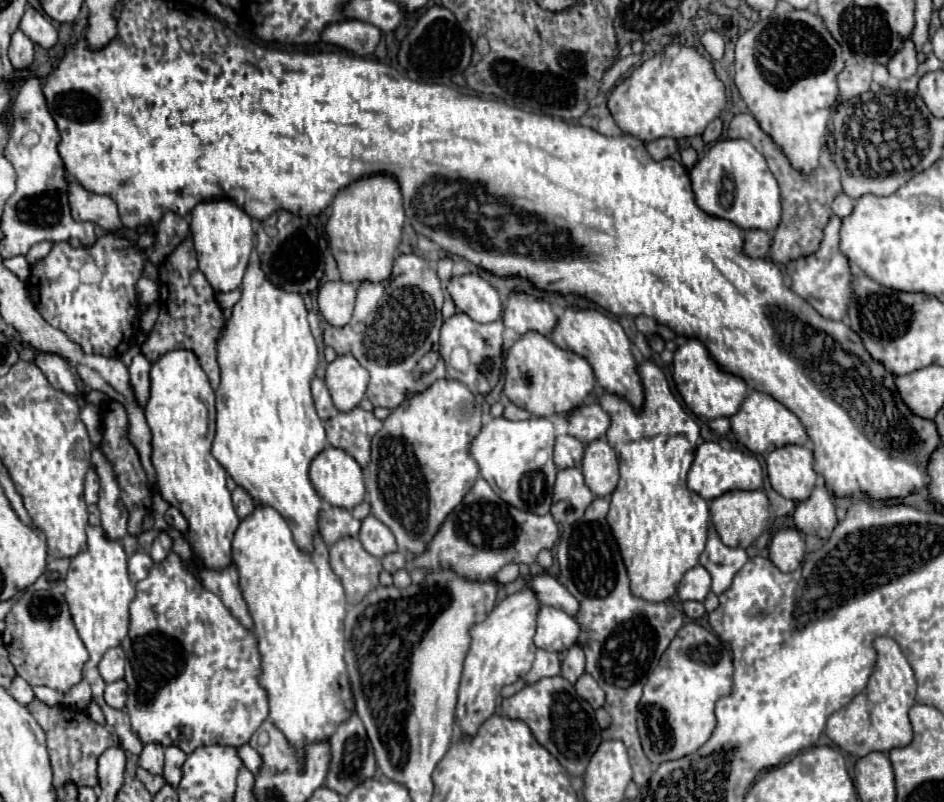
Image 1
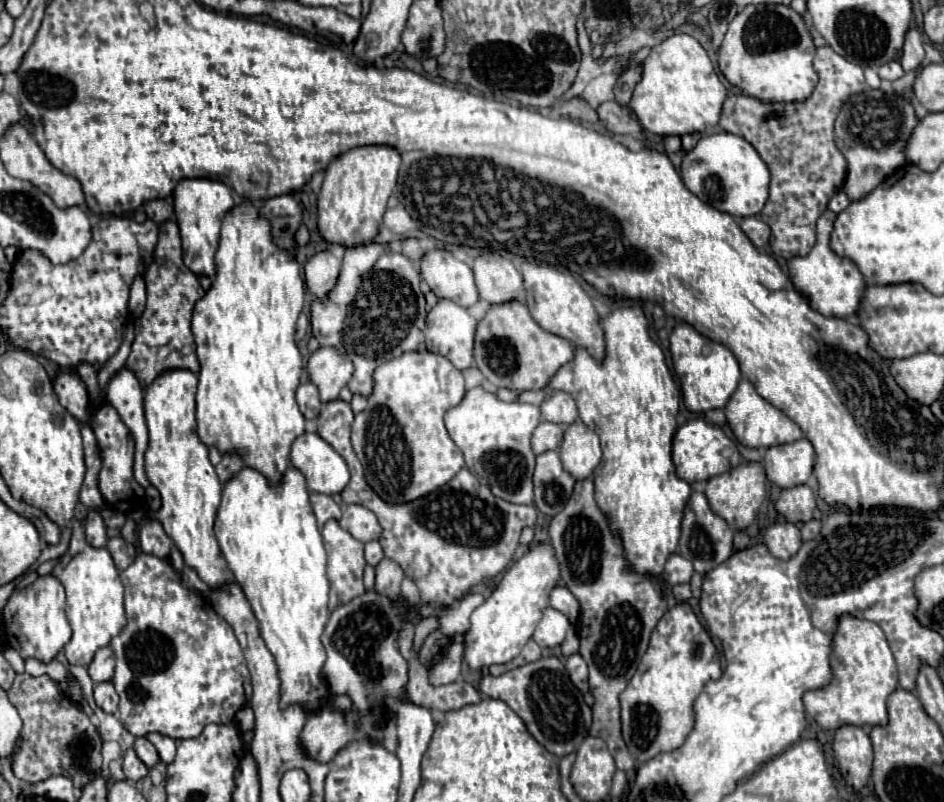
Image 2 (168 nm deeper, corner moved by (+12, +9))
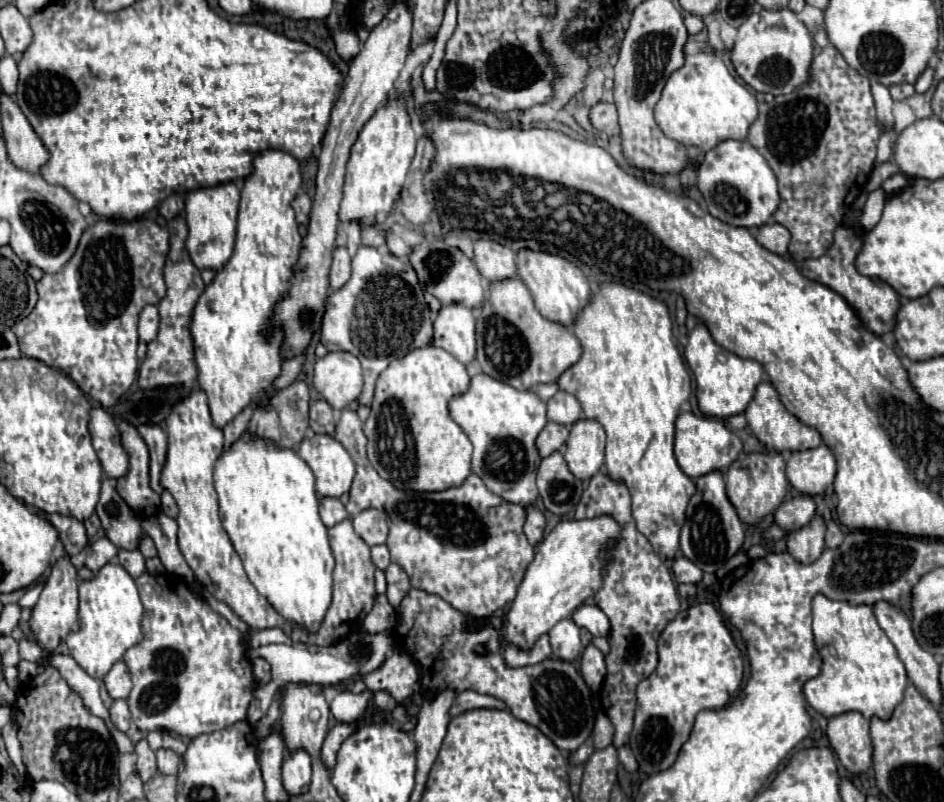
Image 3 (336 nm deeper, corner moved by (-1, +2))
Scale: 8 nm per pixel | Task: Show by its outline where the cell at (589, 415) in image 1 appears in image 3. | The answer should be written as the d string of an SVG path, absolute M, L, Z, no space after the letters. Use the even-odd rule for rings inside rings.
M560 390L548 400L548 420L572 426L580 418L582 418L582 406L576 400L576 396Z

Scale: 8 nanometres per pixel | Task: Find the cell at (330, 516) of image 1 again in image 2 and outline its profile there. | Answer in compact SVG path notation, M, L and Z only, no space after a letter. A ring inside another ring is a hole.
M311 493L309 499L311 499L319 527L323 527L329 519L337 519L337 521L341 519L341 507L333 501L333 497L321 495L321 493Z

